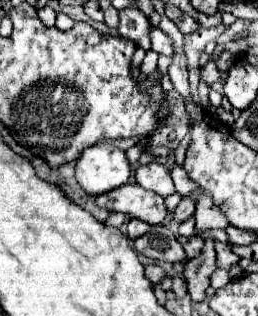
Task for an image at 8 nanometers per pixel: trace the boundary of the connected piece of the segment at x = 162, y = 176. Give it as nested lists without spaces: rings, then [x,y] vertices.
[[[157,161],[141,165],[135,171],[135,179],[141,187],[145,187],[149,191],[155,191],[161,197],[169,197],[169,195],[175,193],[175,185],[173,185],[173,179],[171,179],[167,167],[163,167]]]

